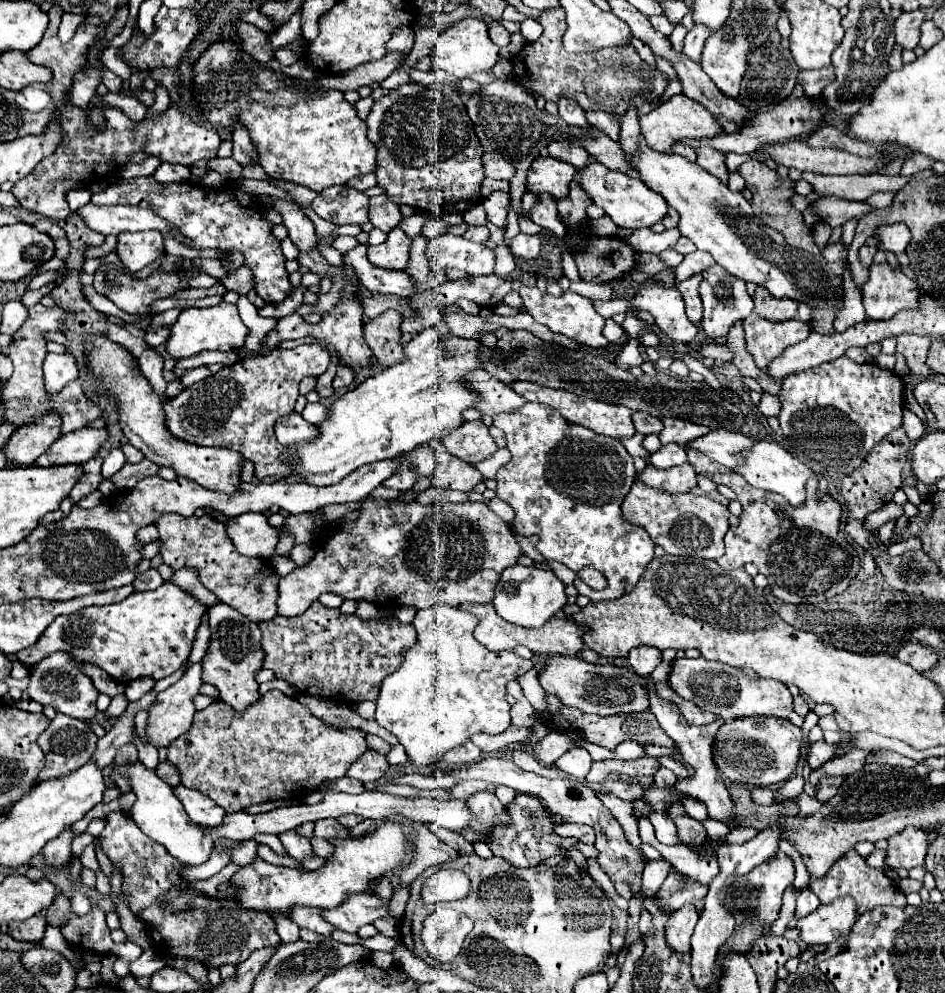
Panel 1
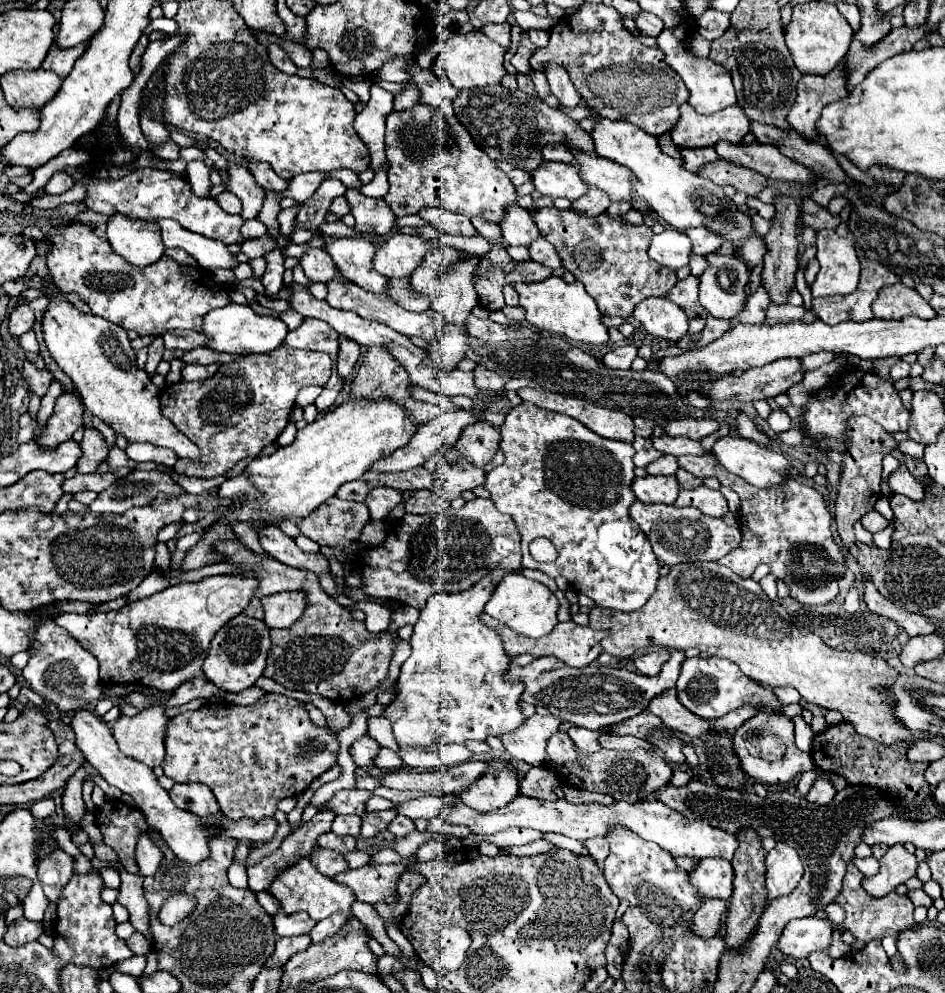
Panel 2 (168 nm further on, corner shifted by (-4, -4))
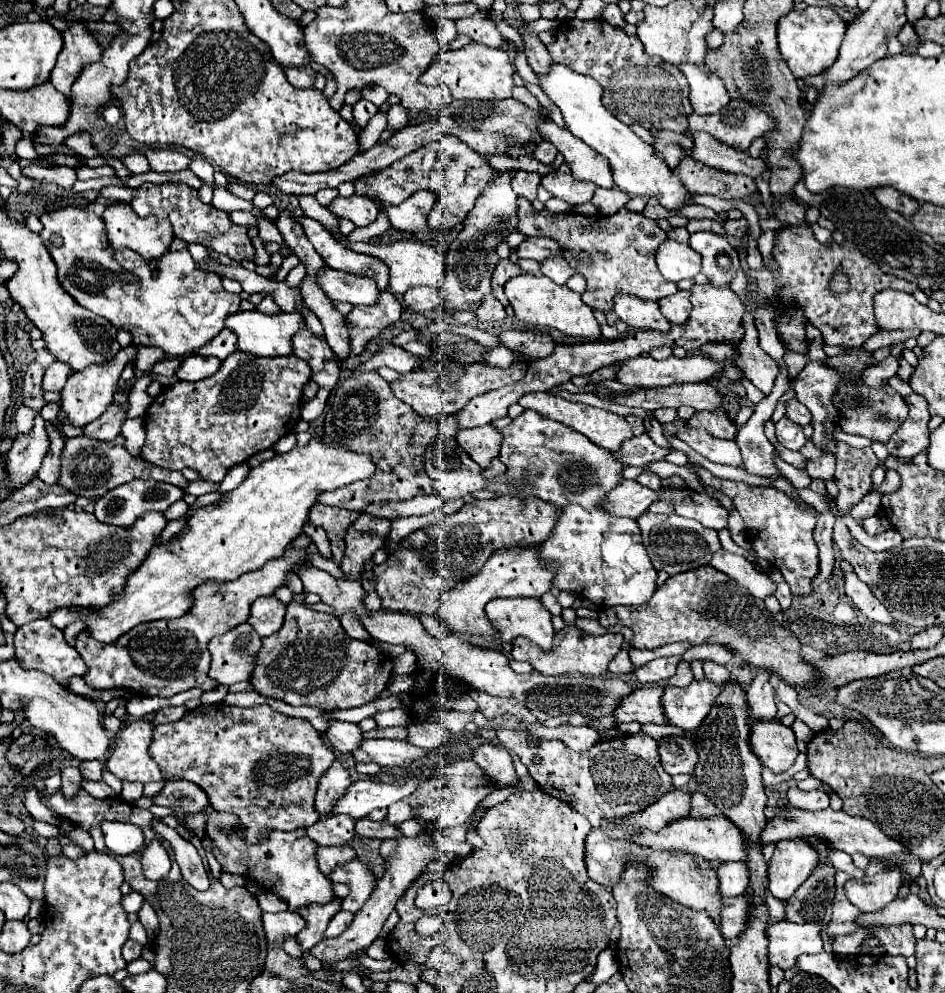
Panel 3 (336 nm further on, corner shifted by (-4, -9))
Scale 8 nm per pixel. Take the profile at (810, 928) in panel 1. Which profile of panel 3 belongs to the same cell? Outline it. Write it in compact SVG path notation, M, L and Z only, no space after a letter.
M774 922L768 926L768 960L782 970L794 968L800 954L822 952L822 928L818 924Z

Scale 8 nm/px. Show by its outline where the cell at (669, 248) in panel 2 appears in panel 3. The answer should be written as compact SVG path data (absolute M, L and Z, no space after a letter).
M666 238L656 250L656 264L666 280L680 282L700 272L700 254L690 244Z

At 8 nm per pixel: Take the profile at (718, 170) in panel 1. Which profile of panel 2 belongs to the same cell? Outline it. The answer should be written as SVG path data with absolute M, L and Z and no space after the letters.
M706 147L706 149L680 149L680 155L682 155L682 163L686 165L688 171L698 171L704 163L718 159L718 155L714 153L714 147Z

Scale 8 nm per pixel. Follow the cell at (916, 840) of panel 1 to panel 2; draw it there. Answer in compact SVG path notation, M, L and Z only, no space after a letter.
M904 845L890 847L888 853L880 859L880 869L876 875L862 879L862 887L868 895L880 899L892 893L900 883L916 875L916 857L910 855Z

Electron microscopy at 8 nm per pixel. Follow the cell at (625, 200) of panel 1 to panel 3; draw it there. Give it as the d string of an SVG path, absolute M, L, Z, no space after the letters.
M554 122L540 124L540 132L564 154L566 164L572 168L572 176L582 182L594 182L600 188L612 188L612 168L608 168L608 160L604 156L592 152L582 140L572 136L572 132L558 128Z

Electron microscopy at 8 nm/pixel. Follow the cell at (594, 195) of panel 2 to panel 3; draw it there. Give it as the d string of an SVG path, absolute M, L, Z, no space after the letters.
M598 188L594 192L594 198L592 198L592 204L598 208L598 214L600 216L612 216L614 212L618 212L620 208L624 208L624 204L630 200L630 196L618 188L610 188L610 190L604 190L604 188Z

